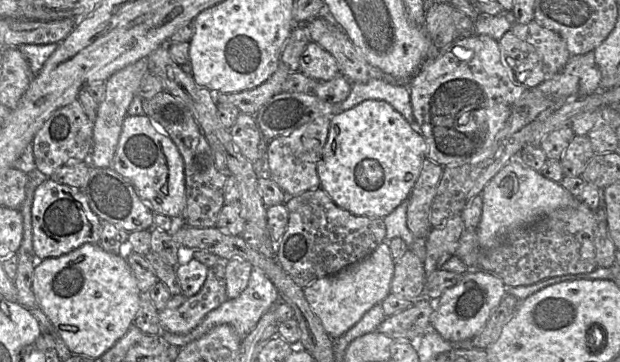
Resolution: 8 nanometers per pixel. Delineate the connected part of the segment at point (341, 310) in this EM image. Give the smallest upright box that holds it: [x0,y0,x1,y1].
[304,241,395,339]

